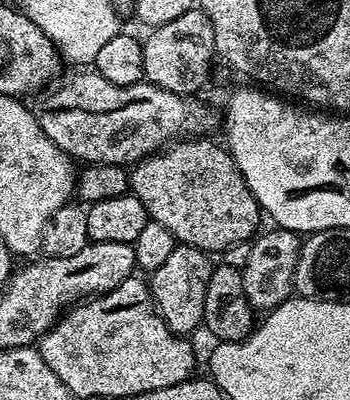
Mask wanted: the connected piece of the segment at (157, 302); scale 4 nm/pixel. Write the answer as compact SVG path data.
M176 243L175 249L169 253L169 259L163 265L157 266L155 272L149 276L149 291L154 303L156 312L166 324L171 327L172 332L176 334L191 334L196 327L197 329L203 323L203 311L205 310L205 286L209 286L209 278L213 260L208 253L199 248L194 248L188 244Z

